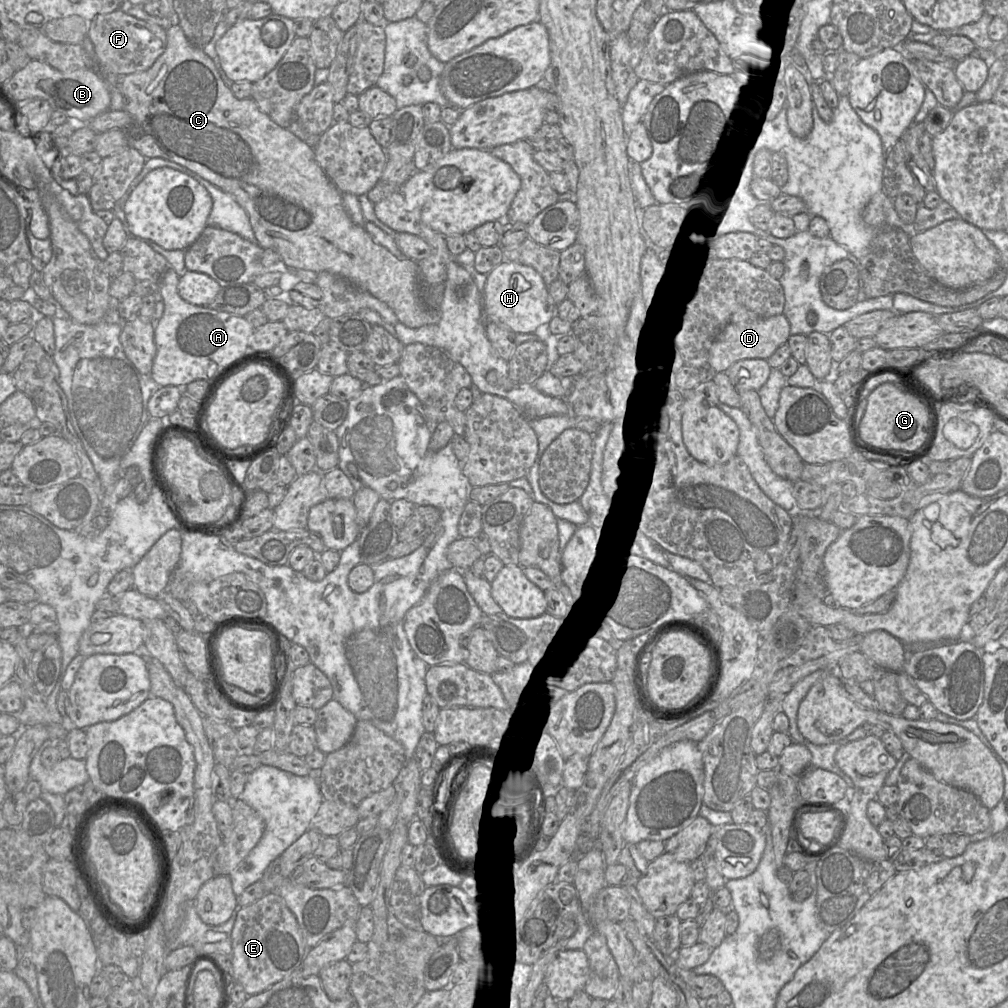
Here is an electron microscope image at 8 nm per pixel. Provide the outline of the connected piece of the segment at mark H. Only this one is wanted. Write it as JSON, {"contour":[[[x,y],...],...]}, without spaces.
{"contour":[[[503,261],[487,274],[485,284],[486,317],[503,328],[509,328],[515,333],[534,333],[540,325],[547,325],[557,315],[557,304],[548,292],[548,285],[543,277],[531,266],[513,261]]]}

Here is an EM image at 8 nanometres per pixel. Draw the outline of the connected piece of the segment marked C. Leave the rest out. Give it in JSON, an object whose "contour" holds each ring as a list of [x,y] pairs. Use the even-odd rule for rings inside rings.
{"contour":[[[178,24],[166,30],[167,45],[164,53],[147,70],[135,74],[121,76],[116,79],[116,86],[125,98],[126,111],[132,118],[132,123],[125,130],[128,146],[136,149],[146,159],[163,158],[180,164],[195,172],[203,179],[230,194],[235,201],[246,211],[256,241],[259,246],[275,251],[284,263],[285,268],[293,270],[311,270],[316,273],[330,272],[342,277],[357,288],[364,290],[375,298],[385,302],[395,313],[400,323],[409,328],[419,328],[424,325],[435,324],[439,321],[437,309],[426,307],[418,295],[418,264],[412,259],[399,259],[380,244],[377,244],[364,227],[356,225],[346,213],[342,204],[342,193],[328,178],[315,160],[314,148],[292,134],[288,129],[280,127],[271,118],[263,113],[252,98],[237,99],[231,88],[222,81],[212,59],[199,47],[192,45],[186,38]]]}

